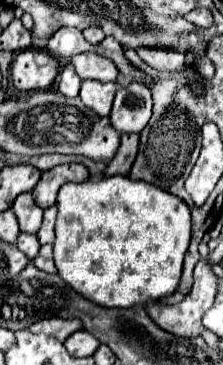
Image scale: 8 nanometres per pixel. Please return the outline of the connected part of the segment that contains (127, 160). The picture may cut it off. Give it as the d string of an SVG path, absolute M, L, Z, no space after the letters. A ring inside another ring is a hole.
M130 133L130 135L122 135L122 143L120 149L116 153L116 157L108 163L106 167L106 175L128 175L130 167L136 159L136 143L138 143L138 135Z

